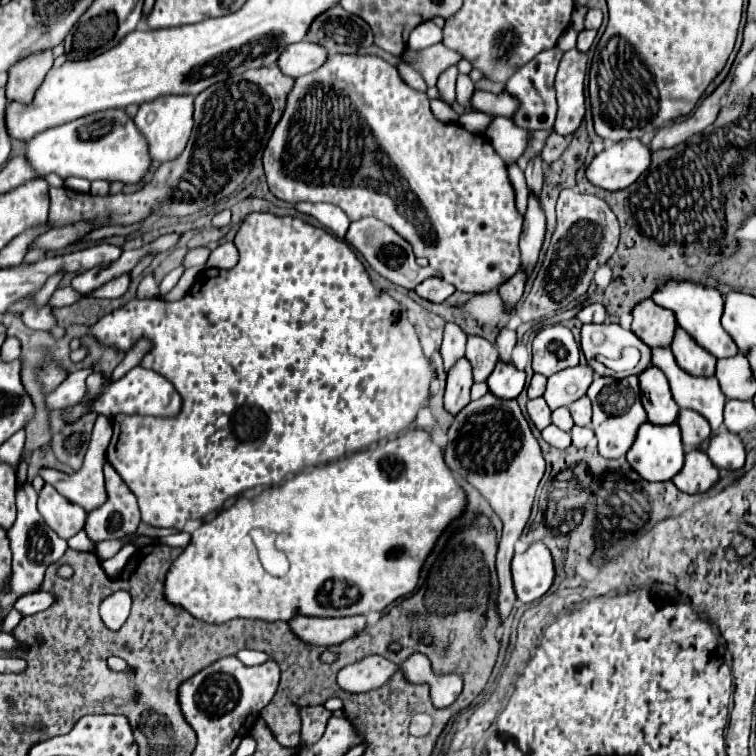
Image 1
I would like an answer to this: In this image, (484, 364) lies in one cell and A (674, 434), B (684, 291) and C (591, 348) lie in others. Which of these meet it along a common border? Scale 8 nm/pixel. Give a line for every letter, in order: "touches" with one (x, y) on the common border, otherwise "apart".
A: apart
B: apart
C: apart

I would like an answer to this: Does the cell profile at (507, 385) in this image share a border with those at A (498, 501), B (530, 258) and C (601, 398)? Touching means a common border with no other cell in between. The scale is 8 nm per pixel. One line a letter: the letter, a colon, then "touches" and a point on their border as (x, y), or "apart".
A: touches (500, 396)
B: apart
C: apart

